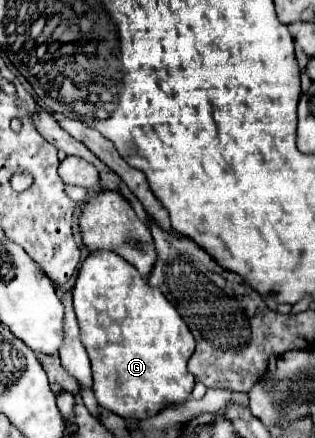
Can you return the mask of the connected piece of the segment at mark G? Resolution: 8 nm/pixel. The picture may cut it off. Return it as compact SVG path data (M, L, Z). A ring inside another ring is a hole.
M108 250L90 254L78 272L72 296L74 312L80 324L80 338L92 362L94 394L102 408L122 418L146 420L156 416L164 406L180 404L190 396L196 382L186 370L186 362L194 354L196 346L192 332L176 308L162 296L162 292L148 286L146 280L142 280L142 276L132 268L132 264Z

